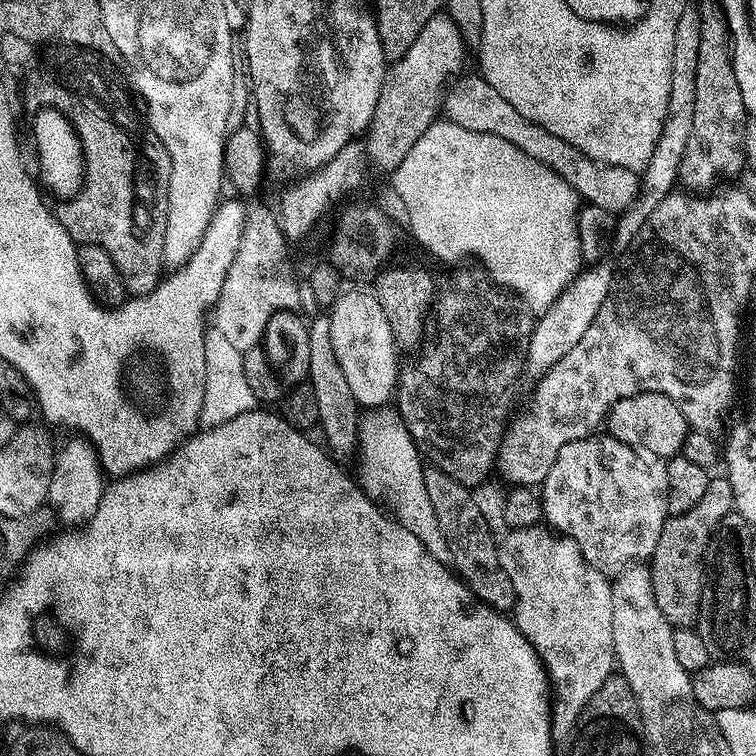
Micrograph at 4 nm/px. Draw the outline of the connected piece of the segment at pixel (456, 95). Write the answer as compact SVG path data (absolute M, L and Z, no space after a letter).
M461 75L455 81L457 84L453 83L445 91L442 112L453 124L463 124L471 132L489 132L522 149L530 158L562 177L579 194L581 201L600 206L613 214L626 211L636 201L640 194L640 176L633 169L592 160L562 138L518 114L518 110L514 110L514 106L510 106L510 102L506 102L506 98L502 98L502 94L498 94L498 90L494 90L483 75L475 75Z

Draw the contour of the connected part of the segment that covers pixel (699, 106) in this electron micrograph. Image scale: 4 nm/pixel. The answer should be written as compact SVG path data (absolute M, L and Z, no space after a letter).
M716 2L701 7L699 13L700 46L698 87L694 90L694 126L690 130L690 142L686 142L686 154L682 154L679 183L693 193L707 194L721 182L731 181L745 171L746 113L742 90L738 90L738 78L734 78L728 21L724 19L723 11Z

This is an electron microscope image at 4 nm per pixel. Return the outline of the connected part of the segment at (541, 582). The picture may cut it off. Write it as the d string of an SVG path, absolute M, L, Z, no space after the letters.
M547 526L534 528L515 528L507 533L505 540L499 541L502 570L512 579L516 607L514 623L516 629L527 638L540 655L540 661L548 672L551 691L555 703L560 703L564 712L557 711L554 716L557 725L571 725L573 714L581 710L598 694L598 686L613 675L616 655L614 654L614 598L612 580L603 572L582 558L578 546L569 536L563 535Z

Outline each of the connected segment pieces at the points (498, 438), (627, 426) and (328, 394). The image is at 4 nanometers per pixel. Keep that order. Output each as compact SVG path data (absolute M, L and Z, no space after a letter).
M472 267L458 269L448 285L439 289L434 301L436 333L432 345L413 364L405 363L399 369L394 408L406 430L410 430L416 447L427 459L428 456L432 459L431 463L458 483L476 490L498 464L500 444L513 415L516 383L525 375L524 357L528 355L534 312L521 296L494 283L483 268Z
M643 392L634 394L630 398L622 398L614 402L608 412L606 421L607 435L618 438L618 442L626 442L626 446L639 448L649 456L671 458L684 447L684 439L688 437L690 429L682 410L666 394Z
M320 314L308 324L308 333L310 334L308 380L310 381L310 390L314 394L314 402L318 402L318 414L320 415L318 432L324 435L323 443L326 445L327 451L333 457L341 458L340 456L348 456L351 452L353 455L357 451L360 443L362 412L351 394L350 385L346 382L337 355L334 354L328 319L327 315Z

